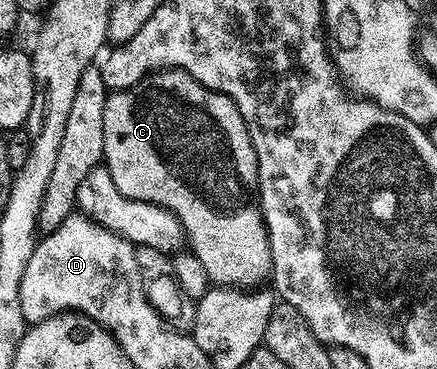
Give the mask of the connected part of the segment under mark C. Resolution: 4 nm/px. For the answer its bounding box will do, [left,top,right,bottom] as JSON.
[103,70,273,290]

